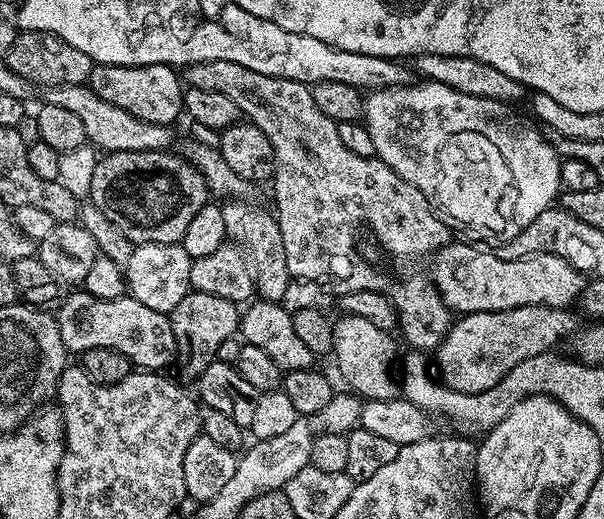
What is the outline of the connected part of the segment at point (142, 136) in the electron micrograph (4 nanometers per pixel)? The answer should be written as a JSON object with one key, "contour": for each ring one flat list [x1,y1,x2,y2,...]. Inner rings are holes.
{"contour":[[49,86,46,90,46,101,58,104,58,108,66,108,75,112,78,120,86,128,86,139,100,152,134,152,135,150,164,150,171,147,172,126,150,124,146,120,138,120,138,116,130,116,130,112,122,112,122,108,114,108,114,104,106,104,102,96,92,91,92,87,83,86]]}

